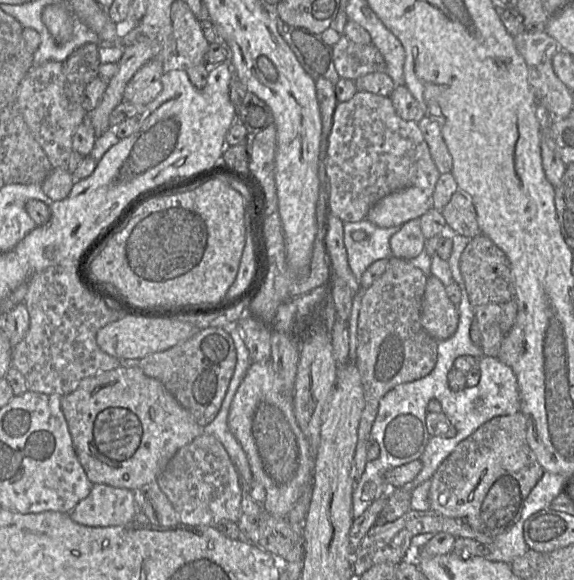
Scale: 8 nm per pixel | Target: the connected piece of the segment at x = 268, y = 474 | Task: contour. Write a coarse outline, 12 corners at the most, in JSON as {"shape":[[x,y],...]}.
{"shape":[[270,360],[251,363],[228,427],[263,504],[286,518],[315,458]]}

